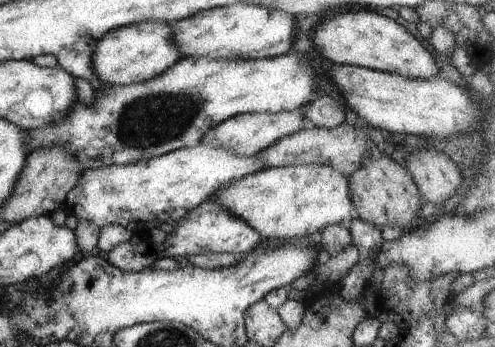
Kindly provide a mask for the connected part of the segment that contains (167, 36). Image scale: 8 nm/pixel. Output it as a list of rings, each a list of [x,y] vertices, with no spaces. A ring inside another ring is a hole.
[[[136,22],[114,28],[96,41],[91,57],[93,70],[104,84],[128,84],[146,81],[165,72],[184,58],[173,45],[173,27],[166,22]]]

